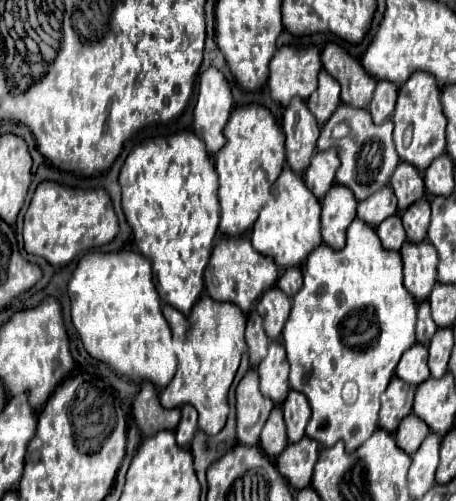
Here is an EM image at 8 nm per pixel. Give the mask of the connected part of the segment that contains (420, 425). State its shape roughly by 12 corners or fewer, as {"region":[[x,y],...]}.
{"region":[[408,414],[396,430],[404,452],[414,454],[430,426]]}

